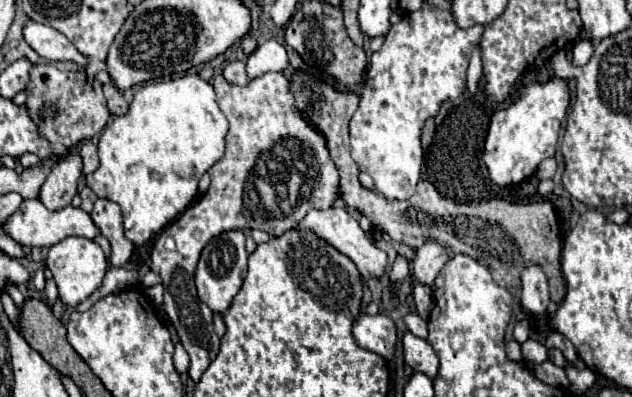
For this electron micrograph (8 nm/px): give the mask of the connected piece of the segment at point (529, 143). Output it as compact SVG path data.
M554 77L546 83L530 83L522 85L518 91L518 101L508 103L506 107L500 107L492 113L482 155L490 179L500 187L528 179L536 173L540 161L556 153L560 123L566 117L570 105L570 89L566 79Z

